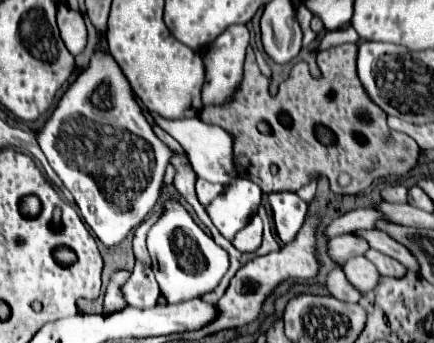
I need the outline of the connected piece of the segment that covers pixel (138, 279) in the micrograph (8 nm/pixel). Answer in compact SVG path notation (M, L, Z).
M143 226L135 230L135 238L133 238L135 266L130 274L129 284L123 286L123 294L133 308L153 308L157 304L157 298L161 296L157 280L150 269L151 259L145 244L149 230L151 226L147 226L145 230Z

